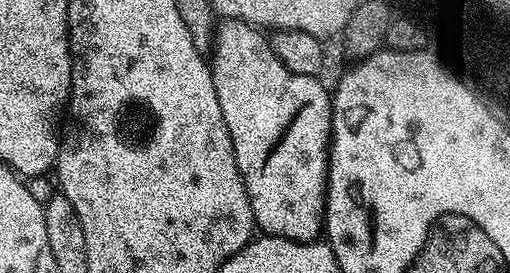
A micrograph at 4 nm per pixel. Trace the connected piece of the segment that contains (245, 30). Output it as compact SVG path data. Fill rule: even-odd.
M231 17L216 27L210 65L252 215L265 235L295 242L317 241L324 230L328 147L332 145L329 87L324 87L319 77L290 72L257 27Z

